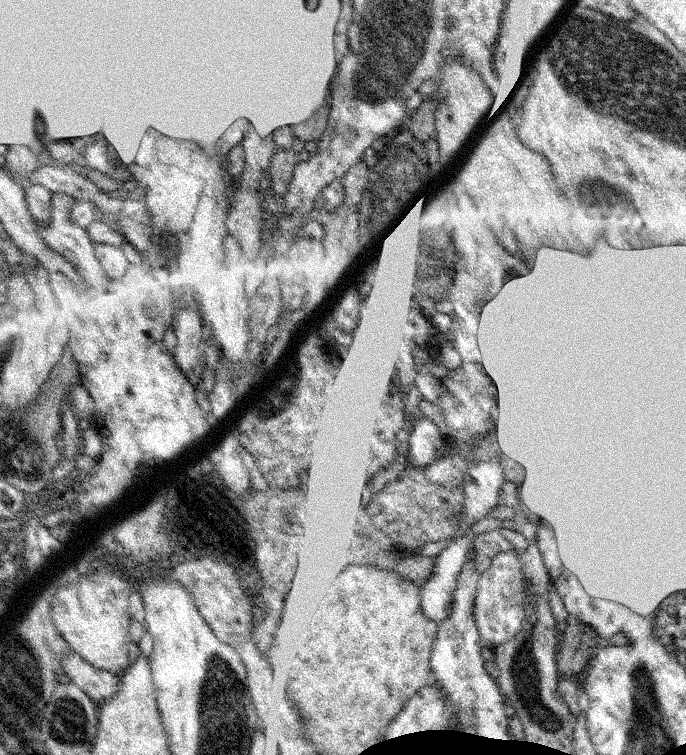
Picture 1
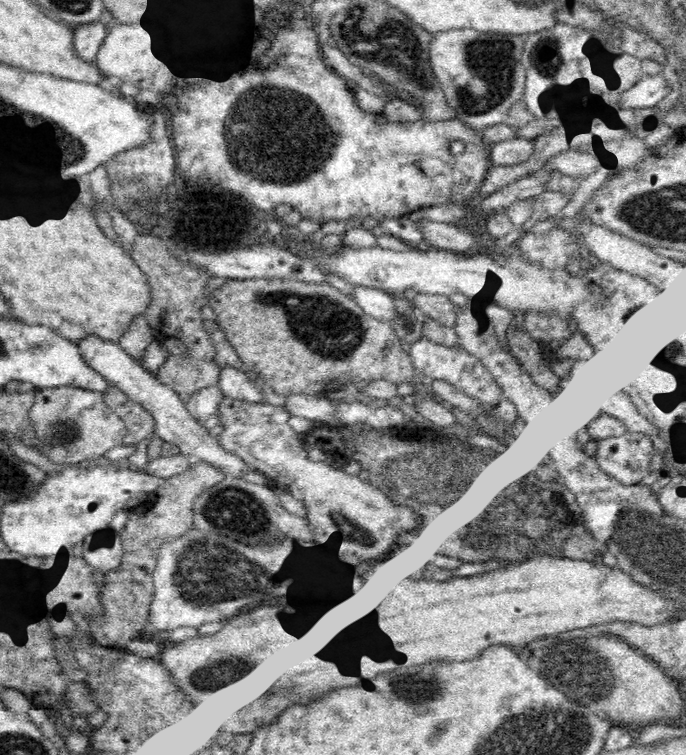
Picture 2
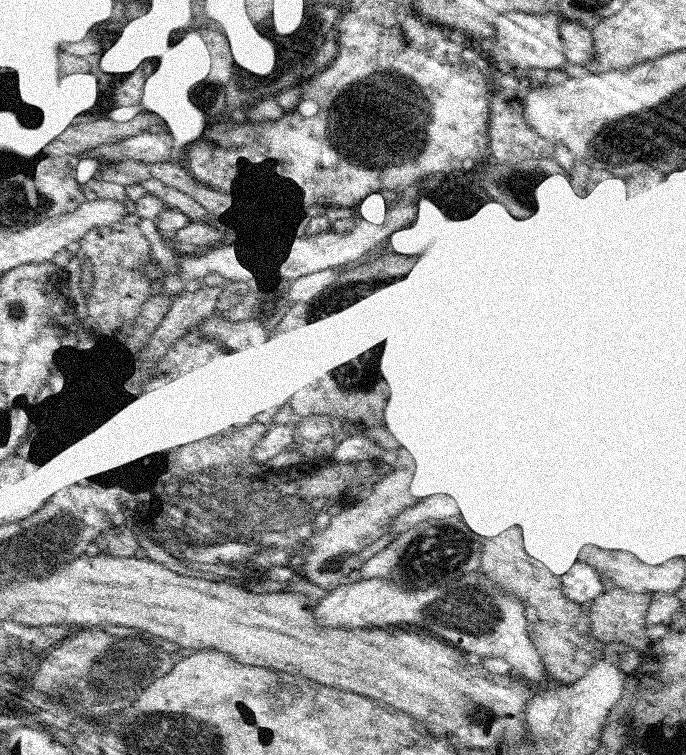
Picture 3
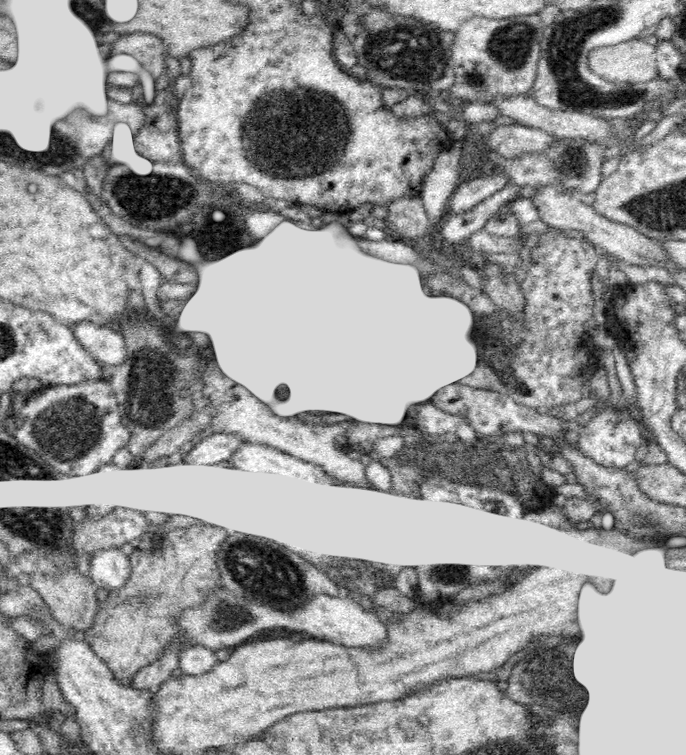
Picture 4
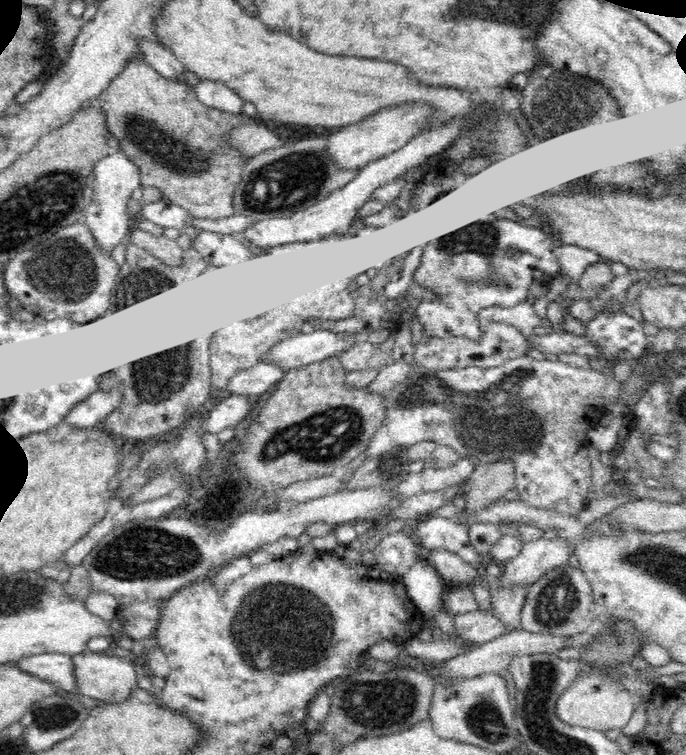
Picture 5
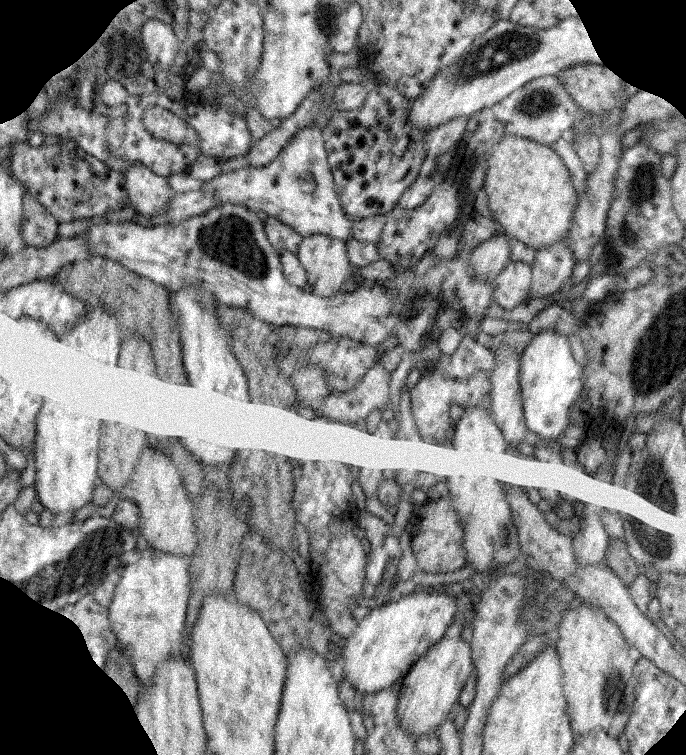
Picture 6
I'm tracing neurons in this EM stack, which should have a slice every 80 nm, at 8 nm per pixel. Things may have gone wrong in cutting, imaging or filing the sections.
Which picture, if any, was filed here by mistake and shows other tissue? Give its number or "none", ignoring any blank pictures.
6

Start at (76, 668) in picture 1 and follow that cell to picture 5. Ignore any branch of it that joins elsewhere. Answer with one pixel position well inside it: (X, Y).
(57, 668)

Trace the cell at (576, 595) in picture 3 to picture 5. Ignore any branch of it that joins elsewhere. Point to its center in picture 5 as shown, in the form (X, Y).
(116, 176)

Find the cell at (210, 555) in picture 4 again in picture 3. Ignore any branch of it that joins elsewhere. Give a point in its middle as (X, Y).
(560, 631)

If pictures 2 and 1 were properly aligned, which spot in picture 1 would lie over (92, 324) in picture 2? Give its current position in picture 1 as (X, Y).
(404, 618)

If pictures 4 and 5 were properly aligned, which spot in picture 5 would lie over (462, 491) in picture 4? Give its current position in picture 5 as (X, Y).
(474, 260)

